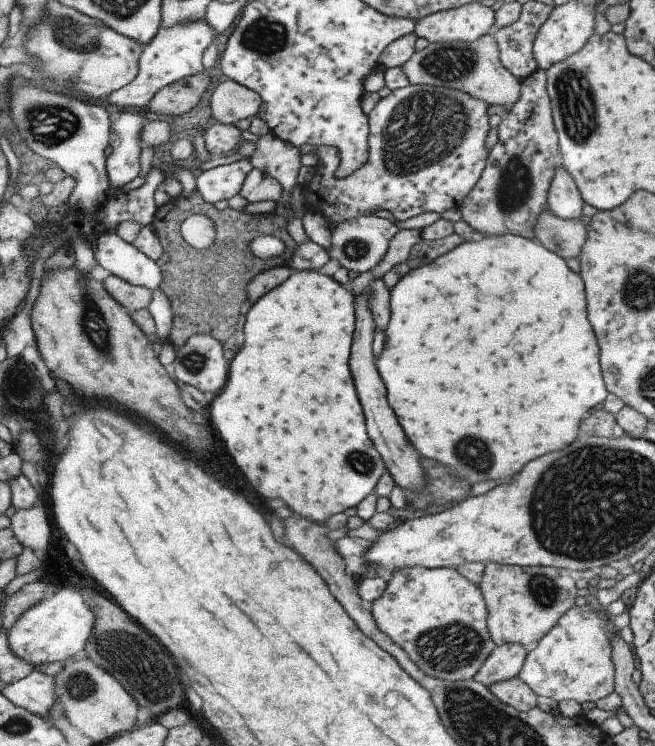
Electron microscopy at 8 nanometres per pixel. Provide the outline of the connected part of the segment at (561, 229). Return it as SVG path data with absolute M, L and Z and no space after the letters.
M548 205L535 224L535 240L565 260L578 258L587 240L587 227L583 226L580 218L557 218Z

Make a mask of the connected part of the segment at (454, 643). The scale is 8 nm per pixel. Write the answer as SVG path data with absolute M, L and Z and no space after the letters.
M407 566L395 570L385 594L372 602L370 608L380 629L398 642L401 648L405 648L421 670L443 681L473 679L497 646L489 632L489 606L485 602L480 586L469 582L469 578L465 578L455 566L439 568Z

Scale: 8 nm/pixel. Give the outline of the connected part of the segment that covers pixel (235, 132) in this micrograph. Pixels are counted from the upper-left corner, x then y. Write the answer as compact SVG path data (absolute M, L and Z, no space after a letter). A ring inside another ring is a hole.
M216 123L205 131L205 143L212 157L230 155L244 143L241 132L234 124Z

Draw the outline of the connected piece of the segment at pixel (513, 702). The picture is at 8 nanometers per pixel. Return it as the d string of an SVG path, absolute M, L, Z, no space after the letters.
M519 677L497 682L490 686L490 689L504 703L521 712L527 712L539 704L537 694L531 690L529 684L523 682Z

